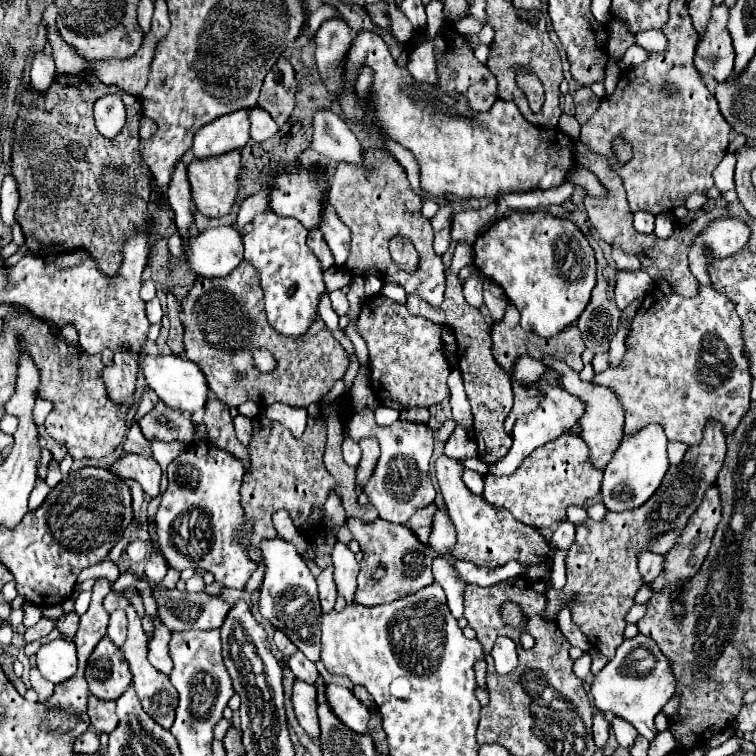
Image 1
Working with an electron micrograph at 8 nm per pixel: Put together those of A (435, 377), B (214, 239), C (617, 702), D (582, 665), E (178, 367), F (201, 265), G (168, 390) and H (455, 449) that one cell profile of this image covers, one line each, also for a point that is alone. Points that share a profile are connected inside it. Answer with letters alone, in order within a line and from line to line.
A
B F
C
D
E G
H

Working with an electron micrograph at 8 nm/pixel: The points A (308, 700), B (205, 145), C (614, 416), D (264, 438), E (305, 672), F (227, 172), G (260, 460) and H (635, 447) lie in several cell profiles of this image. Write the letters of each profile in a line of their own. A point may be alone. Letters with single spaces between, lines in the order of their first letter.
A
B
C
D G
E
F
H

